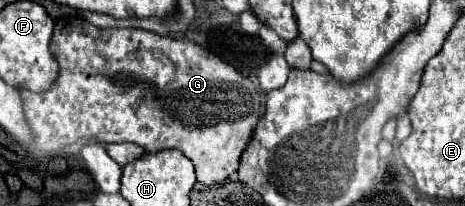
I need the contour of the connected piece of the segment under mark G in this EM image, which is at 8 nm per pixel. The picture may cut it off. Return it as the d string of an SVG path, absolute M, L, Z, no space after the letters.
M77 16L55 22L51 54L59 64L59 76L51 88L45 92L19 90L23 114L33 132L31 148L53 152L81 140L97 144L133 142L153 154L177 148L193 162L197 180L205 186L223 182L237 170L247 138L257 124L257 112L261 112L261 92L257 92L249 78L221 58L187 38L159 36L141 28L99 30L85 20L81 22Z

